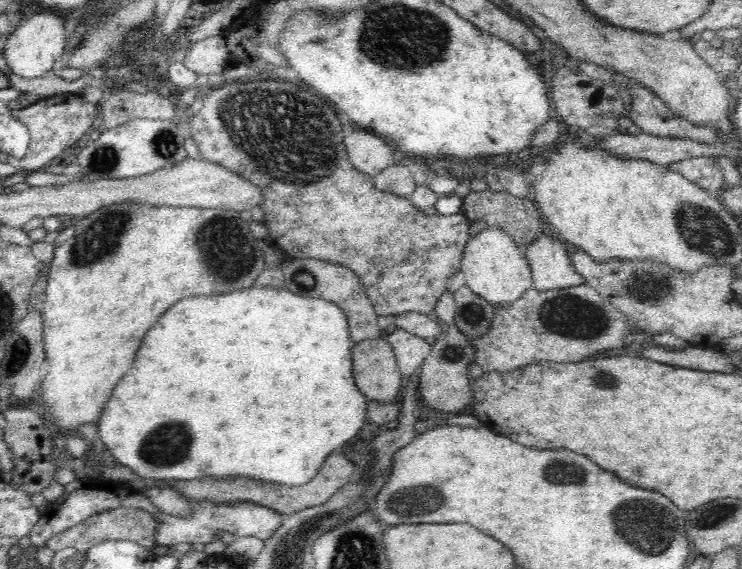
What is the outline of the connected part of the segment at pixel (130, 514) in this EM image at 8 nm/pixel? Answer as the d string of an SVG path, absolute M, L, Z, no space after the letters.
M118 507L109 511L96 513L82 522L51 536L46 541L46 546L53 551L60 550L64 547L74 547L76 550L87 550L92 545L103 540L112 539L130 539L144 546L154 548L155 528L157 520L148 512L137 508Z

